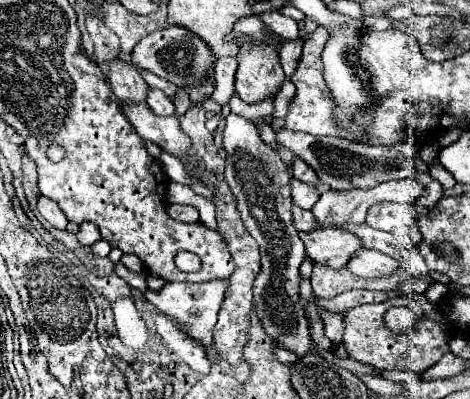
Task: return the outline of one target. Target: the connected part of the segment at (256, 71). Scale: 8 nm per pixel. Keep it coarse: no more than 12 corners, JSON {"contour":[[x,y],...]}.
{"contour":[[239,37],[235,93],[245,103],[273,99],[287,79],[271,45]]}

